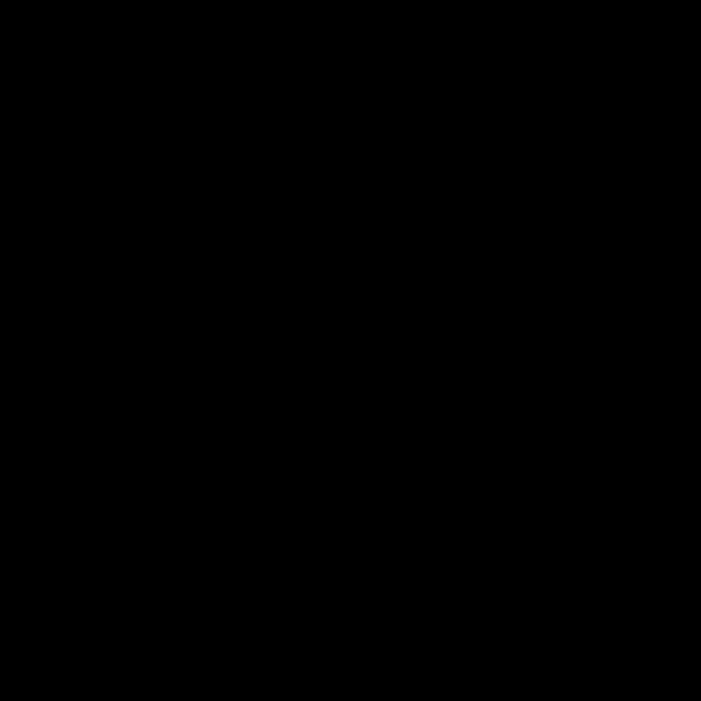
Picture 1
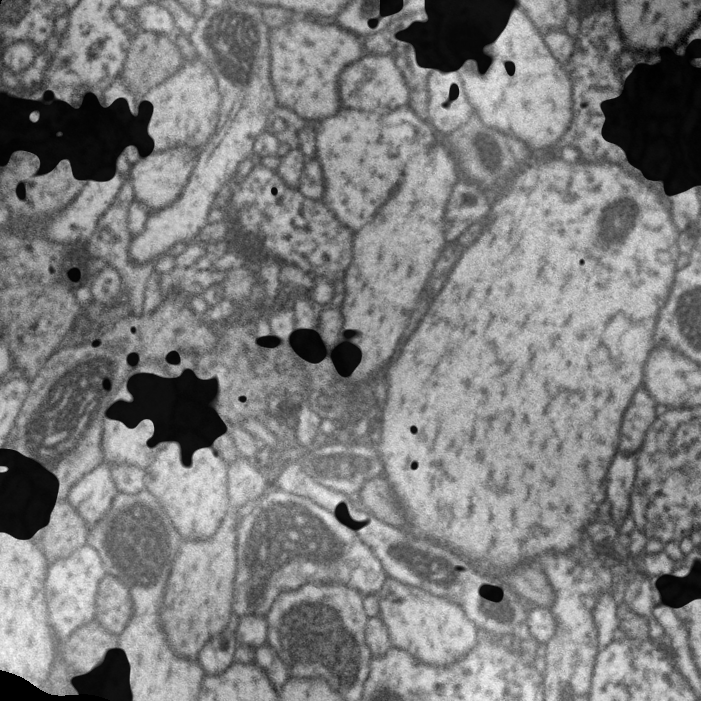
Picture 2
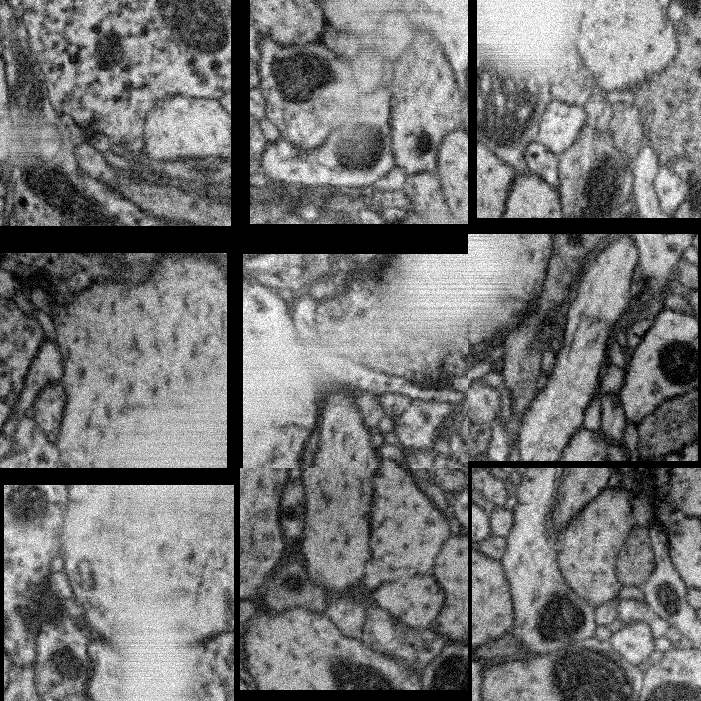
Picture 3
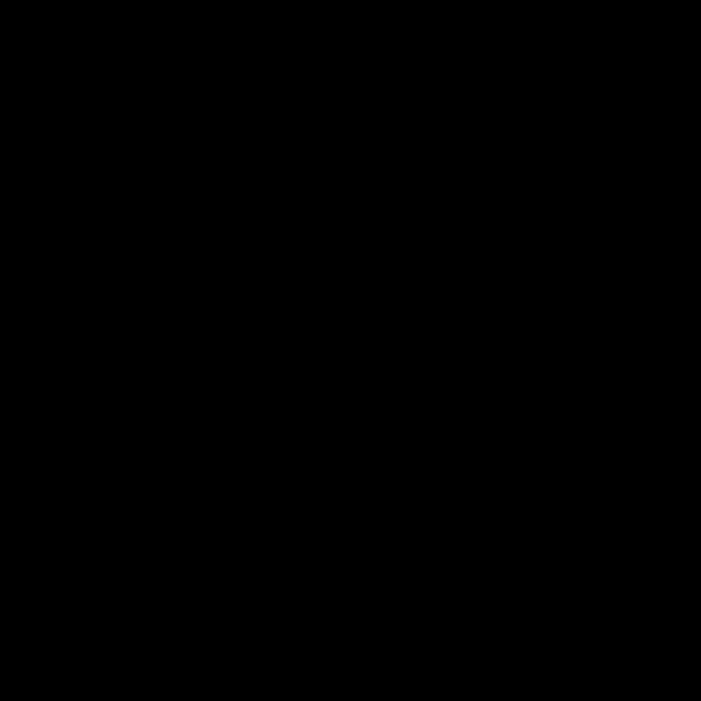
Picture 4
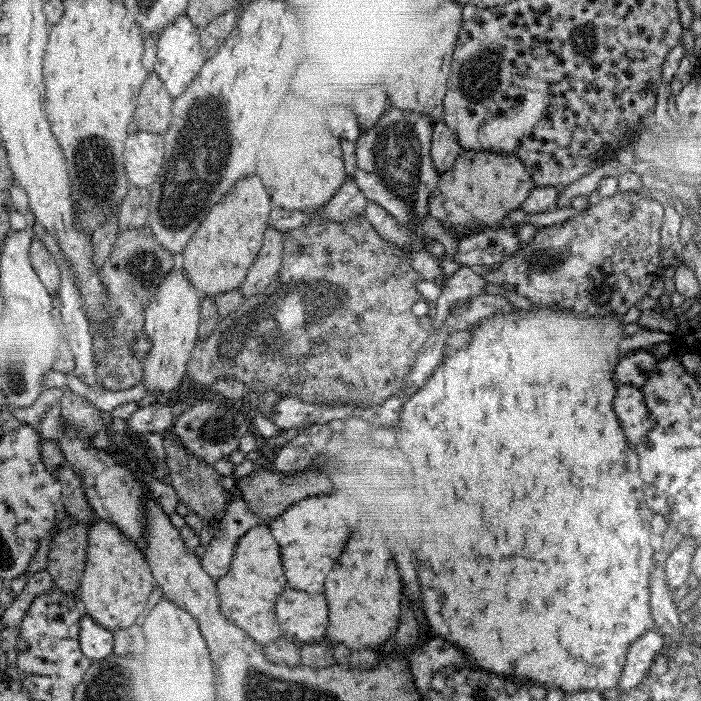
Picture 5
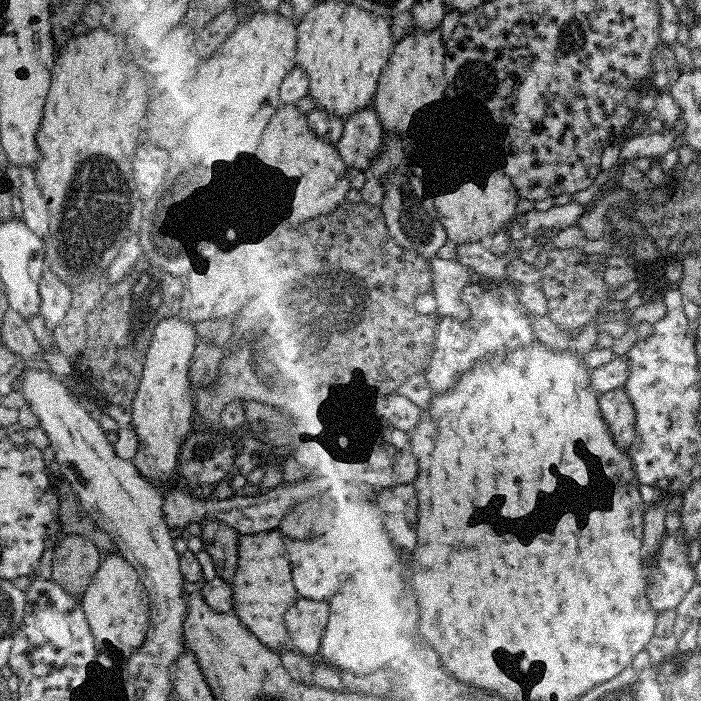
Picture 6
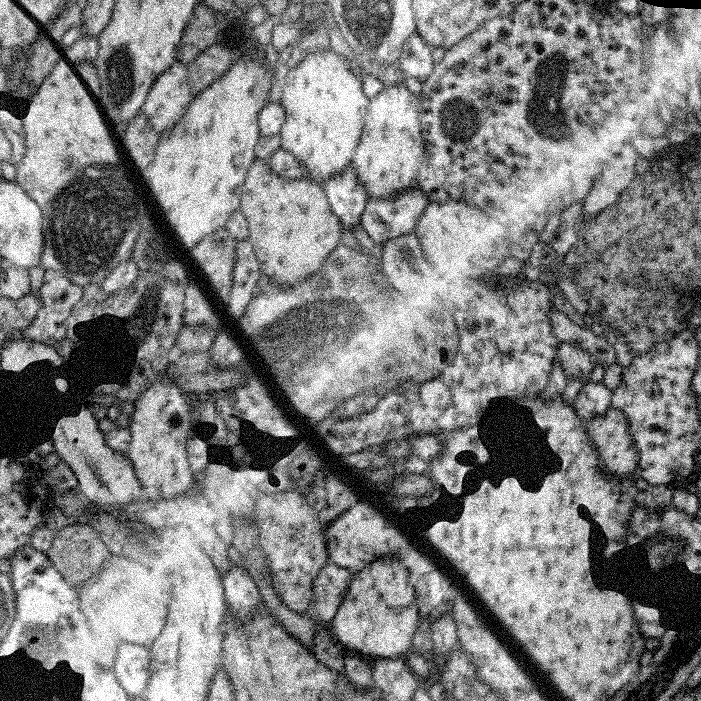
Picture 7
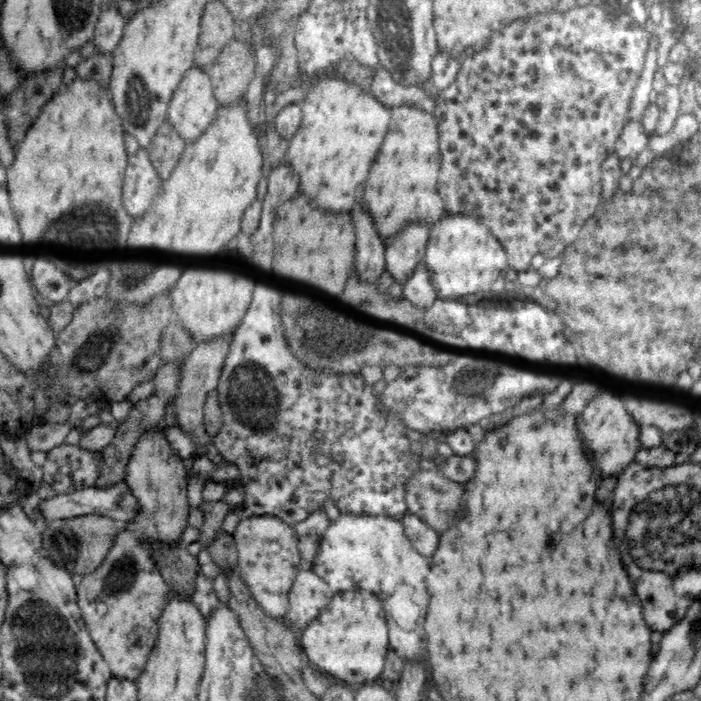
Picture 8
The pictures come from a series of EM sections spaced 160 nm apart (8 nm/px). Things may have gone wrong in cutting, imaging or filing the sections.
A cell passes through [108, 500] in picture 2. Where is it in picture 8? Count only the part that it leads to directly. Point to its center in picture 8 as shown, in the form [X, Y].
[142, 185]

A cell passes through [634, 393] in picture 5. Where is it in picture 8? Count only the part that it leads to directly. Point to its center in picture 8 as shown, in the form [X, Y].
[607, 428]

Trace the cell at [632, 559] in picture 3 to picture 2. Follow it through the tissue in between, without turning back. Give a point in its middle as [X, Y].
[152, 57]

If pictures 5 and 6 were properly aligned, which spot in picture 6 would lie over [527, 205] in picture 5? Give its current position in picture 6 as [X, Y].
[523, 196]

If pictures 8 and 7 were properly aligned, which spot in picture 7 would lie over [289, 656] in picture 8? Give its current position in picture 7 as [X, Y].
[312, 646]

